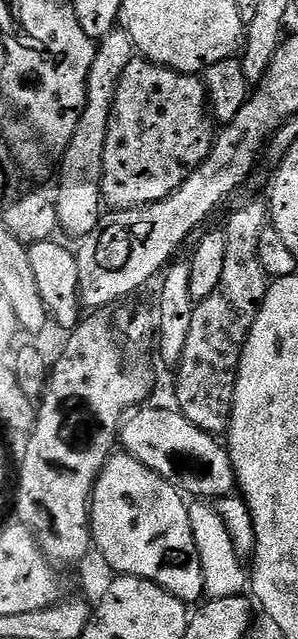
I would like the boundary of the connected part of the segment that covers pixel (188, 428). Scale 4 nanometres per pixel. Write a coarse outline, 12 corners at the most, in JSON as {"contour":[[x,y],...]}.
{"contour":[[145,404],[120,449],[182,495],[234,497],[228,449],[176,408]]}

